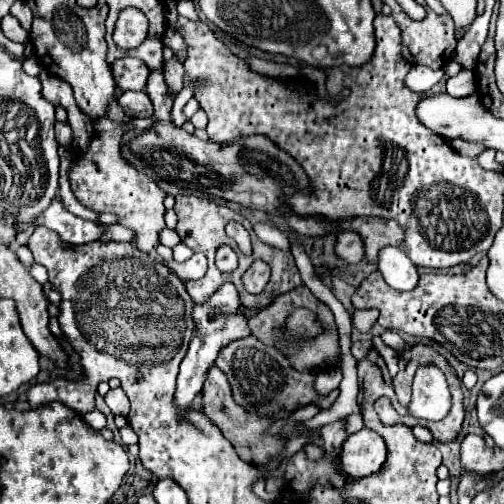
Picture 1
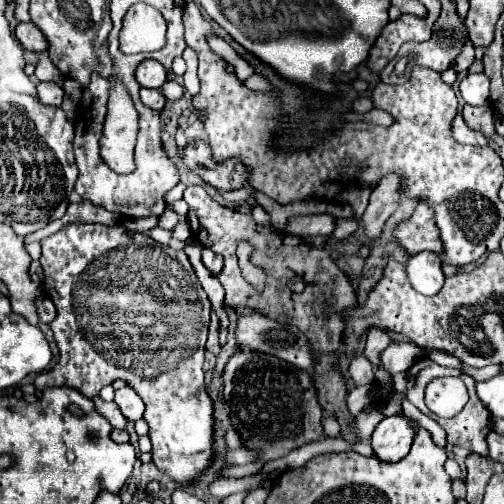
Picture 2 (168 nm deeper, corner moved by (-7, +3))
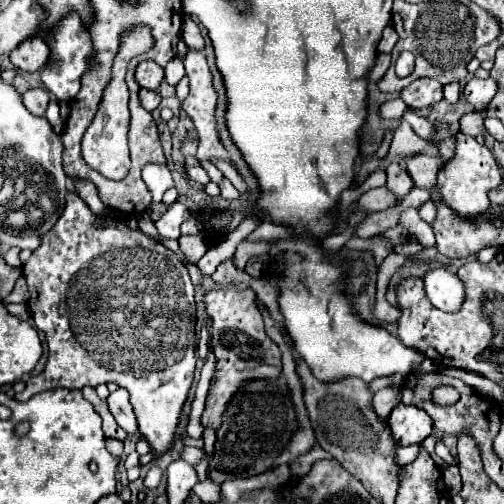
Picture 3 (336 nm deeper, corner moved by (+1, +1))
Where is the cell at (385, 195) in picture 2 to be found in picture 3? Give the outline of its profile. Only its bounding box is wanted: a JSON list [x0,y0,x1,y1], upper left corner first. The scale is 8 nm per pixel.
[388,162,414,196]

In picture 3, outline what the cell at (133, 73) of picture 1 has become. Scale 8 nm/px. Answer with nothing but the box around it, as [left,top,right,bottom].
[136,60,164,90]

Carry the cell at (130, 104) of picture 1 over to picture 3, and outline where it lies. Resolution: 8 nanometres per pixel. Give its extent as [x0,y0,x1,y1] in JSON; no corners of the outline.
[140,90,160,112]

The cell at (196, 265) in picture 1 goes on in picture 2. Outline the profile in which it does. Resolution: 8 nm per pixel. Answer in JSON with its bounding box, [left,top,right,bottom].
[202,248,224,274]

